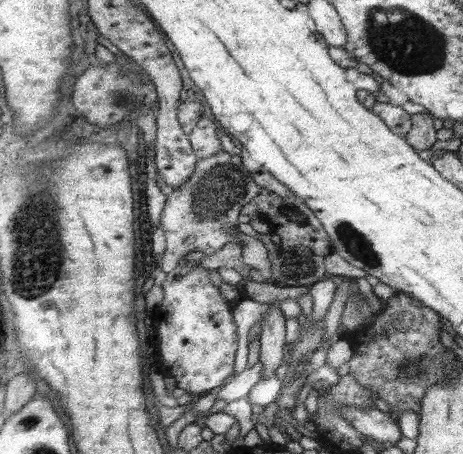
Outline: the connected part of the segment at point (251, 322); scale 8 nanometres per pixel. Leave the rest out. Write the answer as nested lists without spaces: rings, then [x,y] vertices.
[[[241,295],[233,300],[233,306],[234,322],[238,325],[237,345],[239,347],[237,347],[237,355],[235,355],[235,371],[229,375],[227,380],[224,379],[225,383],[247,368],[246,363],[249,361],[249,332],[271,309],[271,303],[259,303],[253,298],[241,297]]]

